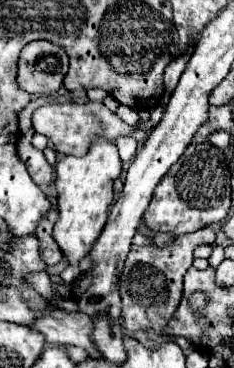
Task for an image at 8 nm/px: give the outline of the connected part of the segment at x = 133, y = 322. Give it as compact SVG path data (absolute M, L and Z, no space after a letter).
M204 227L194 233L186 233L176 237L164 247L158 245L148 245L148 247L132 247L124 271L120 275L120 297L122 297L122 315L124 315L124 325L128 333L144 331L144 329L154 329L162 333L162 327L170 317L174 315L180 297L182 297L182 277L184 273L192 267L192 251L196 245L212 245L214 243L214 229Z

